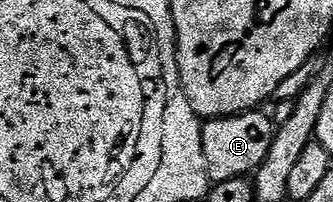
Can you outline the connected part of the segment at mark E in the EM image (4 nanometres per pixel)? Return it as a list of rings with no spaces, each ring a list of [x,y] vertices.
[[[264,111],[241,112],[237,116],[220,116],[207,120],[201,126],[203,158],[207,162],[207,174],[213,184],[228,180],[240,180],[257,171],[271,150],[275,124]]]

